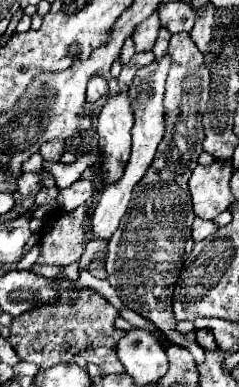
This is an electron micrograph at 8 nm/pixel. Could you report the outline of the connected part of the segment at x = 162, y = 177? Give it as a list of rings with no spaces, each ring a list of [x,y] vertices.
[[[174,34],[170,38],[168,52],[172,56],[172,66],[166,78],[164,94],[166,132],[150,170],[144,174],[132,194],[128,212],[108,242],[106,272],[110,276],[108,282],[130,310],[152,320],[168,342],[182,346],[182,340],[186,340],[184,346],[192,352],[192,356],[196,356],[196,362],[202,364],[206,360],[206,350],[194,342],[194,332],[180,334],[170,324],[176,324],[172,314],[174,284],[182,270],[182,260],[190,256],[194,246],[190,234],[194,212],[190,206],[188,180],[192,170],[198,166],[198,156],[202,154],[202,118],[208,112],[210,74],[204,56],[192,42],[190,34]]]

